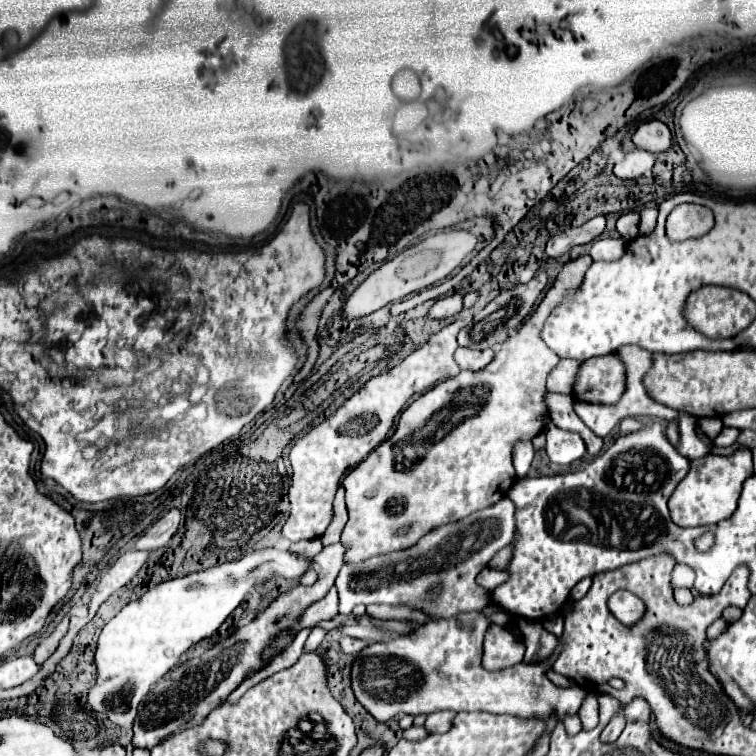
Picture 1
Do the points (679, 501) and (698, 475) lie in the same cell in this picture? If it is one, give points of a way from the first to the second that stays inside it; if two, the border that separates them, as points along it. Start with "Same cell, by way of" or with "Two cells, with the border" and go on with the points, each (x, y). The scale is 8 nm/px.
Same cell, by way of (694, 489)

